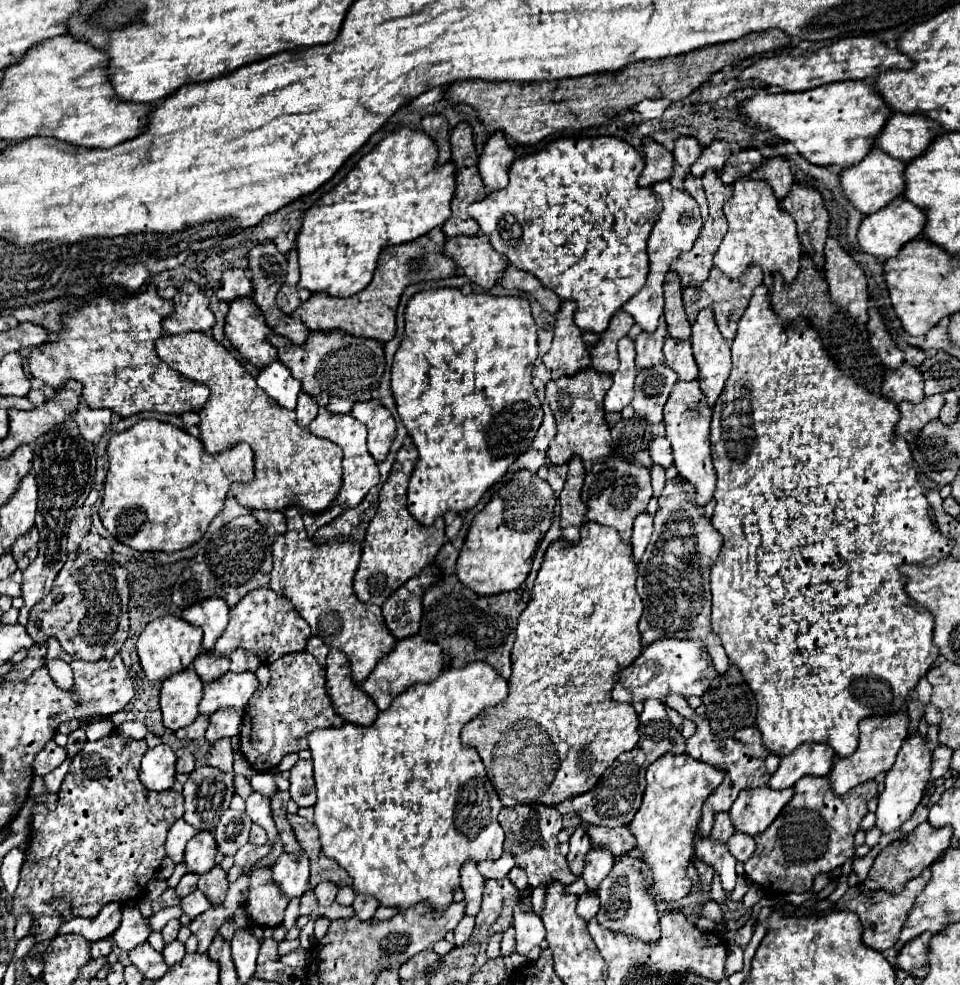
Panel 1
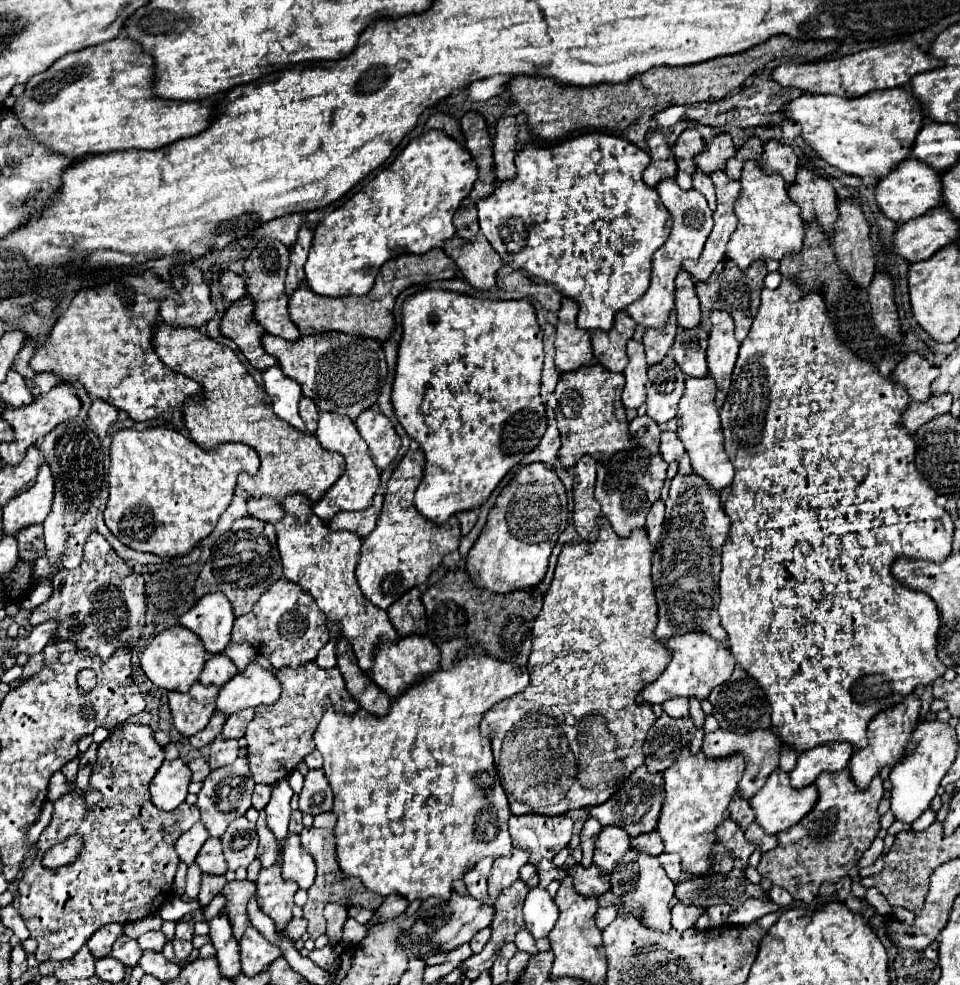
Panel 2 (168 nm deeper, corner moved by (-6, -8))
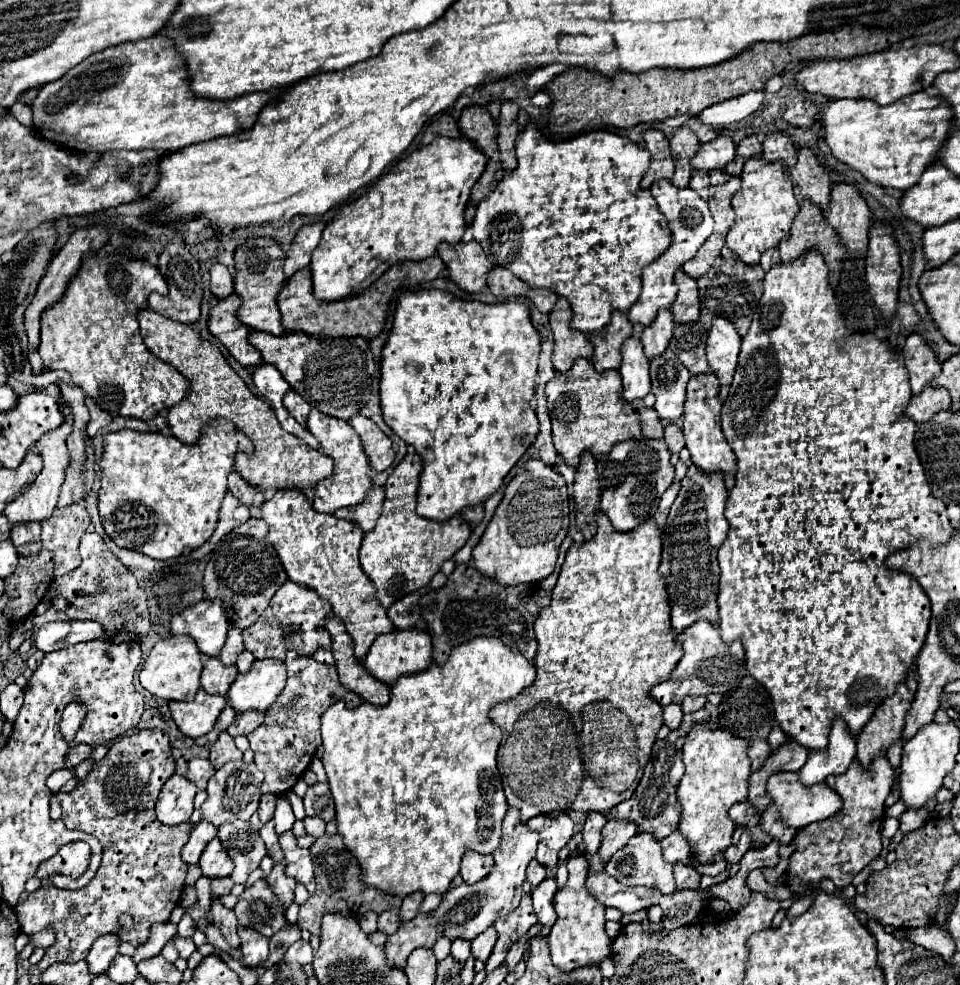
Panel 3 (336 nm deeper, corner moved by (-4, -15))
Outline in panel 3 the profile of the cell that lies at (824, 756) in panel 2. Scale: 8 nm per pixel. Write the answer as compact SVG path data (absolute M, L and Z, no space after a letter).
M836 720L830 732L828 748L820 752L810 752L806 764L798 770L798 778L804 786L824 782L826 776L844 774L854 758L856 758L856 738L844 728L842 720Z

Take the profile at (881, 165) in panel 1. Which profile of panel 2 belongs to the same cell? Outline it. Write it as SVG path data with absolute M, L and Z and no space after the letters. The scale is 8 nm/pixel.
M916 157L902 161L892 173L882 177L874 189L876 189L876 201L882 213L888 219L896 221L898 225L942 205L942 173L936 169L930 169L926 163L918 161Z

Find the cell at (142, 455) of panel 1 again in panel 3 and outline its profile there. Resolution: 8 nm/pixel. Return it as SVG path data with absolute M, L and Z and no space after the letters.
M214 422L202 430L198 444L184 444L174 436L120 430L104 436L104 456L100 460L102 480L98 494L98 510L106 534L116 546L136 550L154 560L170 560L186 550L200 548L214 532L220 504L228 492L228 474L234 470L238 452L252 454L252 442L228 422Z

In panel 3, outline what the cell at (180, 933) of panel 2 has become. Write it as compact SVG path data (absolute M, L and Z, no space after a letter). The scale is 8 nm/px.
M184 914L184 918L178 924L178 936L180 938L192 938L194 932L196 932L196 922L188 914Z

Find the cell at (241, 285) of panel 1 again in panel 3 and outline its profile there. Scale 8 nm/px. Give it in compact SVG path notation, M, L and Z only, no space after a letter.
M214 264L210 268L210 290L216 298L226 298L234 292L234 278L226 266Z

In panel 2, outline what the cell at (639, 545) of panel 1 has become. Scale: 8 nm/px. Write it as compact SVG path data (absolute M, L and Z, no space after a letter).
M658 499L652 505L652 509L650 509L648 517L646 517L646 531L648 531L648 537L650 537L652 543L658 541L660 531L662 531L662 523L664 523L664 501Z

